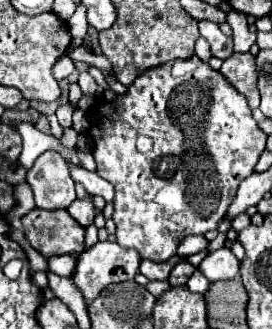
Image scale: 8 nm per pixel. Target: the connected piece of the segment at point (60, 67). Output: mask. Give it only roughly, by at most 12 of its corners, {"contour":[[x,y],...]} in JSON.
{"contour":[[62,56],[52,66],[56,80],[68,78],[74,70],[74,62]]}

